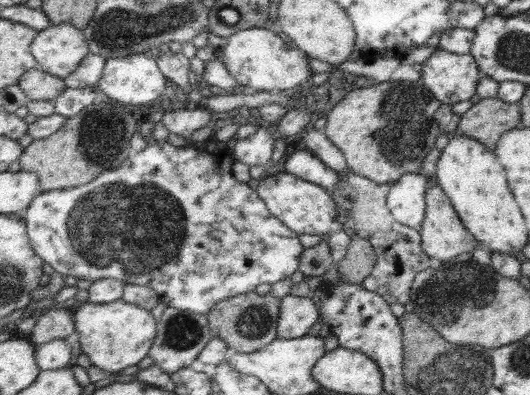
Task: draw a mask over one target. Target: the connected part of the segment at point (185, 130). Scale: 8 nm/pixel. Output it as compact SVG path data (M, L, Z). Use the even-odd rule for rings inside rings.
M184 106L178 110L165 109L162 123L174 134L190 138L195 131L209 127L213 123L212 111L206 107L201 109Z

